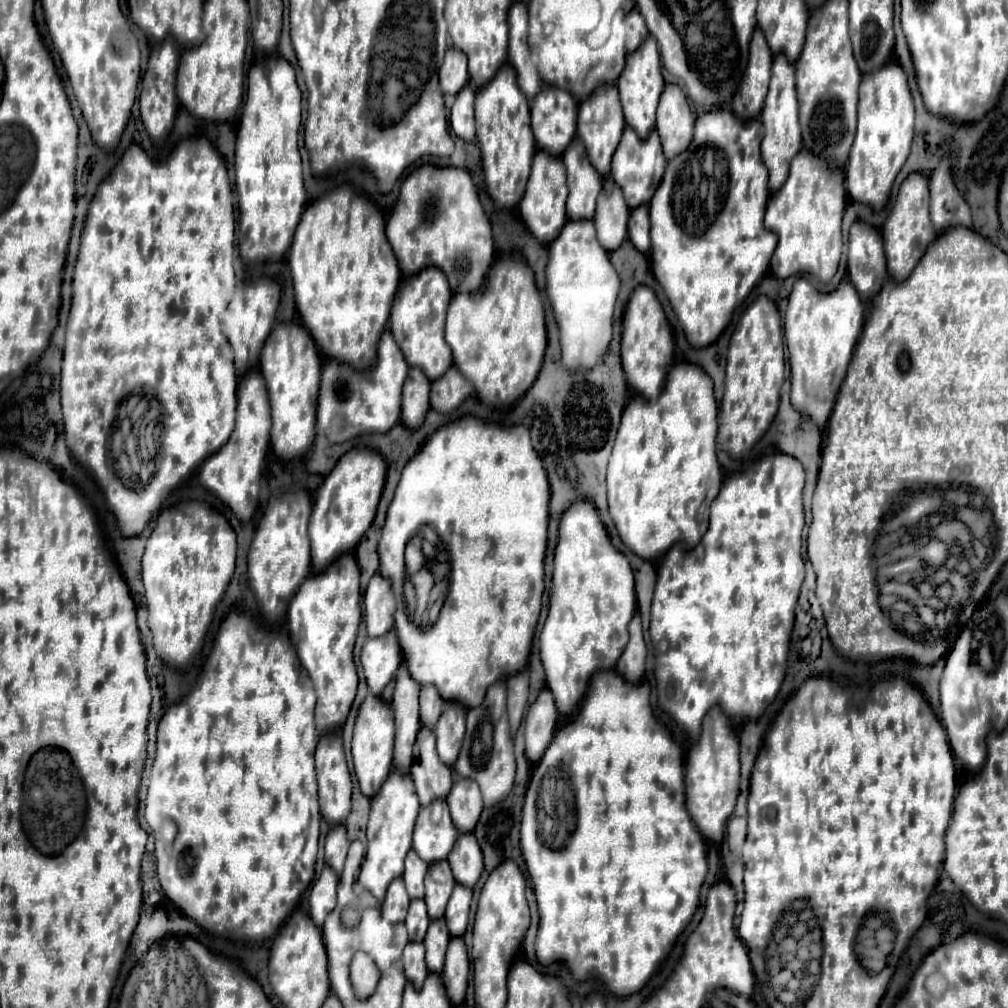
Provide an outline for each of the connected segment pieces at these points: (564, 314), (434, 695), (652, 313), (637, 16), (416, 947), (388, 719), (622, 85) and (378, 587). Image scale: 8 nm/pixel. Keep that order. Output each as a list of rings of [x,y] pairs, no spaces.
[[[568,219],[562,233],[550,243],[546,293],[560,327],[562,365],[584,369],[594,365],[612,339],[612,313],[620,277],[610,265],[608,251],[598,245],[590,219]]]
[[[424,685],[420,689],[420,723],[434,727],[442,709],[444,709],[444,699],[438,693],[438,689],[434,689],[434,685]]]
[[[636,285],[628,299],[624,319],[622,319],[620,355],[622,355],[622,367],[626,373],[628,385],[636,393],[642,393],[646,399],[658,397],[666,371],[674,357],[674,339],[672,339],[672,329],[668,325],[668,319],[660,301],[656,299],[654,291],[646,285]]]
[[[632,9],[626,15],[626,49],[634,51],[646,37],[648,37],[648,29],[644,17],[638,9]]]
[[[410,941],[404,947],[402,961],[404,961],[404,973],[408,981],[414,981],[414,985],[422,985],[422,977],[426,977],[428,973],[428,967],[424,963],[424,945]]]
[[[368,695],[358,709],[354,737],[352,737],[354,769],[356,769],[360,789],[366,797],[374,797],[382,781],[386,781],[392,769],[392,753],[394,753],[394,711],[390,703],[386,703],[382,697]]]
[[[650,35],[634,53],[628,53],[626,65],[618,77],[618,89],[620,89],[620,103],[624,109],[624,119],[626,125],[630,125],[642,139],[654,129],[656,123],[656,105],[658,97],[662,93],[664,79],[660,73],[660,55],[658,55],[658,45],[654,37]]]
[[[376,573],[364,593],[364,621],[368,637],[380,637],[394,629],[396,599],[392,593],[392,581]]]

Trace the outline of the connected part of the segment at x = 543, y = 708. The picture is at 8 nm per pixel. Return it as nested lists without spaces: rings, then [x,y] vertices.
[[[544,687],[538,695],[538,699],[530,705],[528,715],[526,715],[526,755],[534,763],[542,753],[546,751],[546,745],[550,743],[550,737],[556,731],[558,723],[558,709],[554,695],[548,687]]]

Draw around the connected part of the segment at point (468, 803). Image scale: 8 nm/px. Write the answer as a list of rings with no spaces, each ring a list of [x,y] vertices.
[[[458,779],[452,785],[446,801],[456,829],[460,833],[472,831],[474,821],[478,821],[482,811],[482,795],[480,795],[478,783],[474,779]]]

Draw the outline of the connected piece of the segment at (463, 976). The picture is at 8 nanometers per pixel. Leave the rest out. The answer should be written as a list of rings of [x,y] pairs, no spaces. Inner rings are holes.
[[[452,937],[448,945],[450,949],[446,951],[442,981],[446,981],[446,991],[450,993],[450,1001],[458,1005],[458,1001],[464,1001],[464,995],[466,995],[470,961],[468,961],[466,943],[462,937]]]

